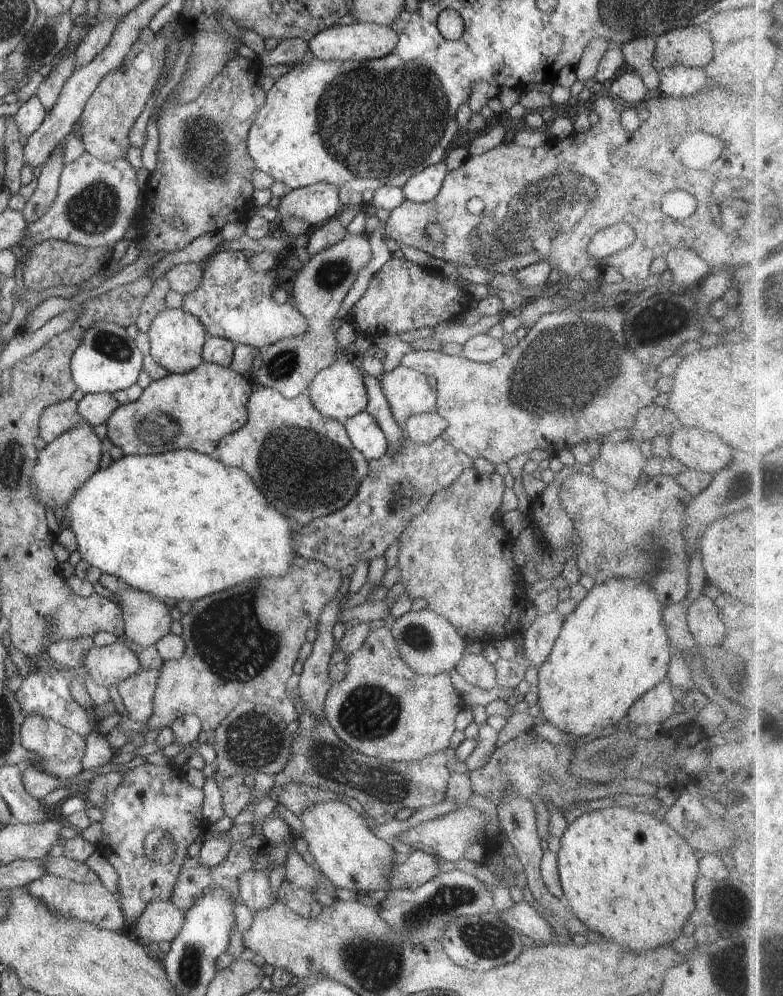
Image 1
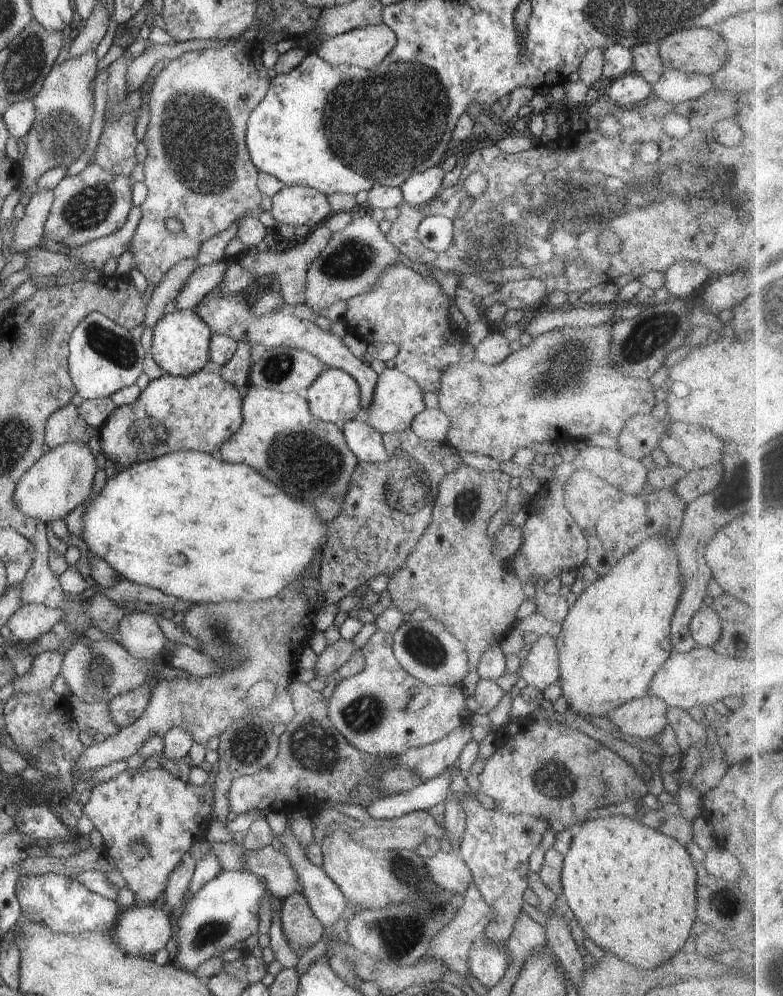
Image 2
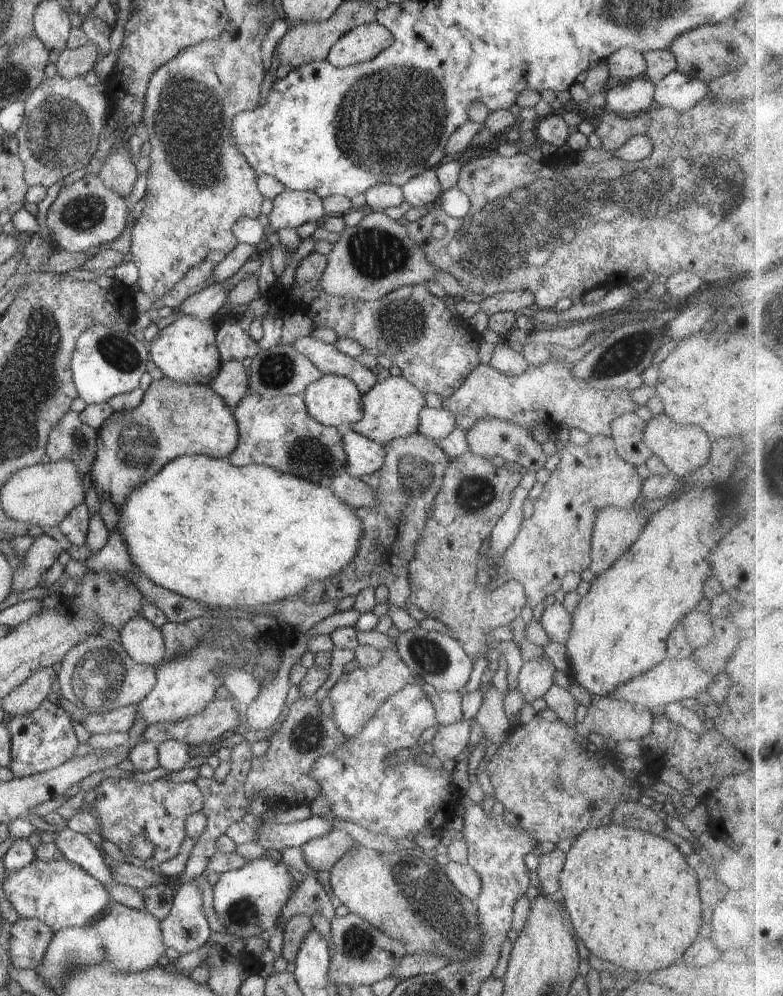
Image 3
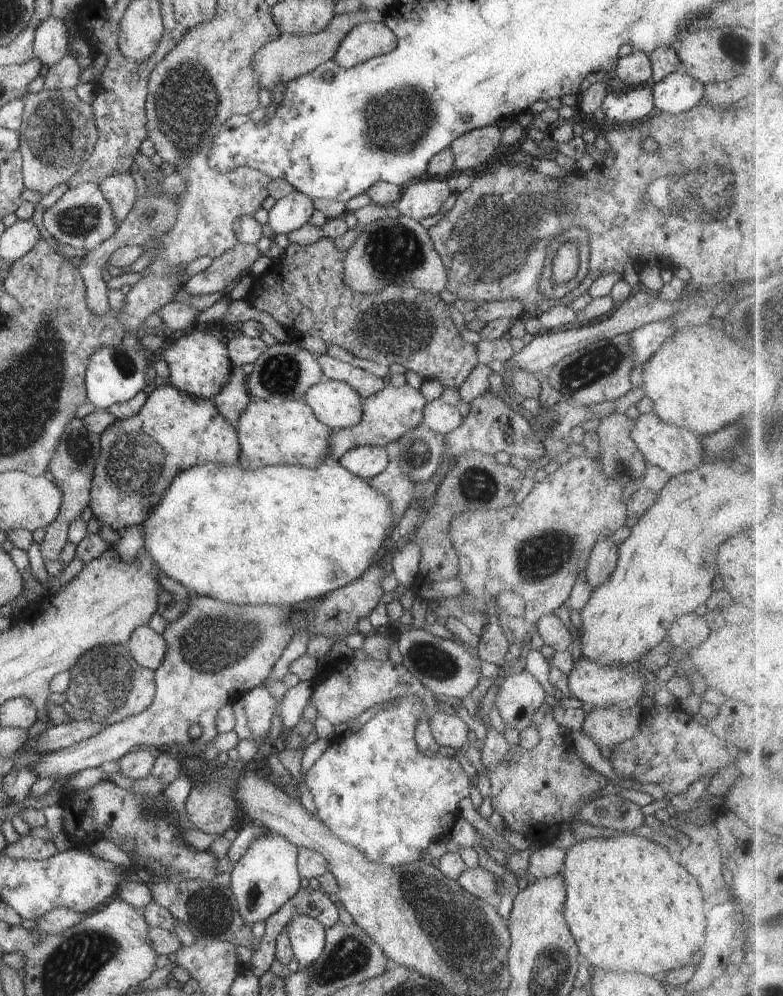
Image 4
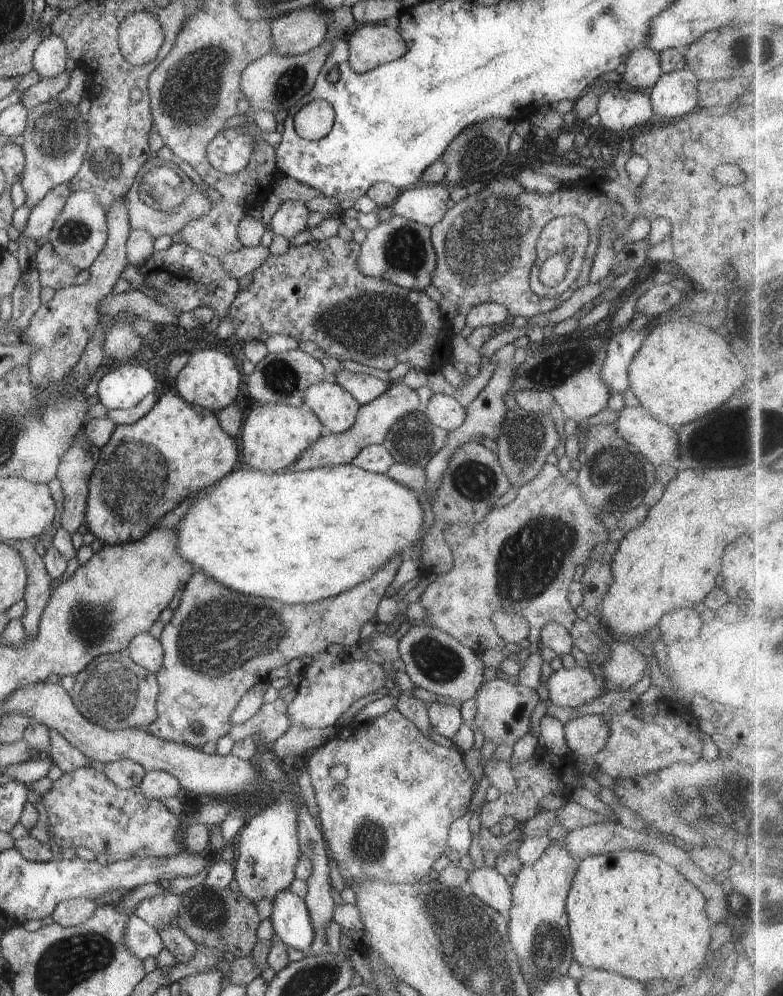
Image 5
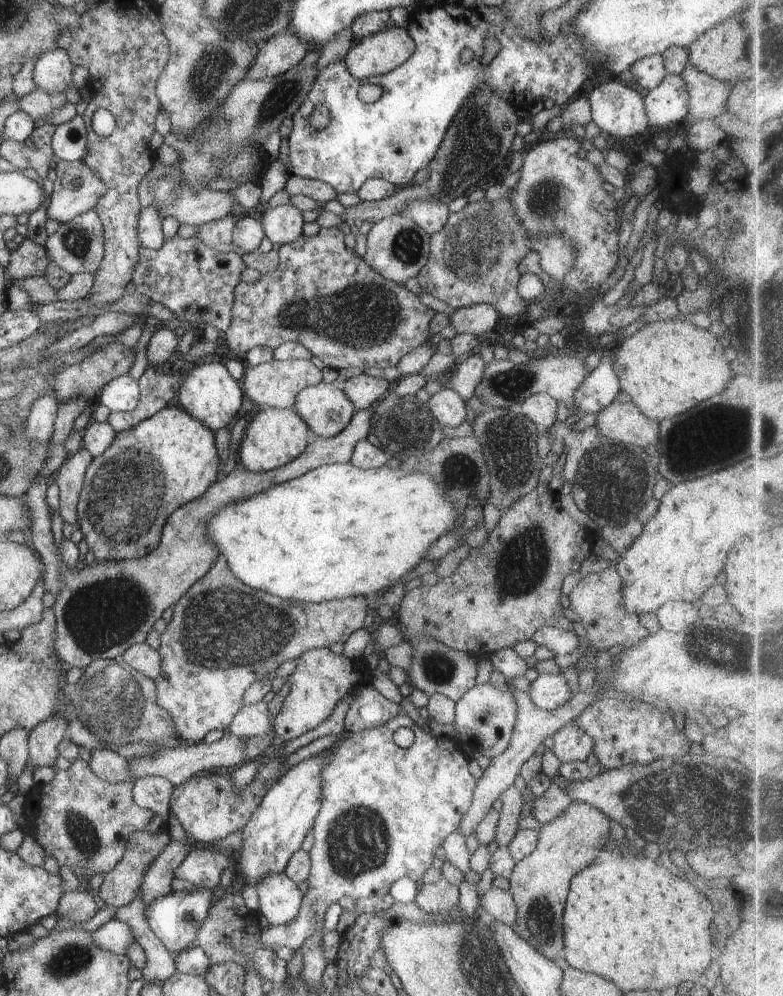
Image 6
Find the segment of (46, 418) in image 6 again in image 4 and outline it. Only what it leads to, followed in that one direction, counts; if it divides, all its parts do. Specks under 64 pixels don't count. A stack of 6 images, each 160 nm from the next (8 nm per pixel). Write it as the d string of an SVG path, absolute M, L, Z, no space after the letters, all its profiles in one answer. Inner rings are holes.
M128 172L125 175L106 177L99 187L104 198L111 204L116 224L119 227L136 202L136 183Z

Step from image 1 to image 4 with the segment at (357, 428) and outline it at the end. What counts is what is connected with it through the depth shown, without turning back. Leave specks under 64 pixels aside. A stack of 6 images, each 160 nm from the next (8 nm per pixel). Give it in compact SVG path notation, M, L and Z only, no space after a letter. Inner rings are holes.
M368 445L350 449L339 460L344 468L365 479L378 476L389 462L387 449Z

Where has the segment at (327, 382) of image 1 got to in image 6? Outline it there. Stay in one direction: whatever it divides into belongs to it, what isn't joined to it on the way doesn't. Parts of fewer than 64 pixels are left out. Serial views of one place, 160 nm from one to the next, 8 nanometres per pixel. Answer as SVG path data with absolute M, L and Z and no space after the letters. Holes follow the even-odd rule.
M340 383L306 387L295 398L294 410L306 422L313 437L329 439L344 430L355 413Z

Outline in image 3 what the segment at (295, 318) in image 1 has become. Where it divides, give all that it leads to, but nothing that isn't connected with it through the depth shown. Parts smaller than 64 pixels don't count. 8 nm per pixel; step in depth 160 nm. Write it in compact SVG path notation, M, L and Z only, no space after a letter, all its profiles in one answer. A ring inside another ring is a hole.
M308 336L298 338L290 345L309 358L324 375L346 377L355 382L362 394L378 383L376 370L372 371L356 359L338 351L332 343L326 344Z

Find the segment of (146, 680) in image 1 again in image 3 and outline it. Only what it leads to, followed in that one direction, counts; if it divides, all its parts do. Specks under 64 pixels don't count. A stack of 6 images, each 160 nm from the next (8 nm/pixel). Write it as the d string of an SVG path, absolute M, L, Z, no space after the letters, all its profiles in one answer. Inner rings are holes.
M137 705L130 707L120 707L112 712L86 713L81 718L81 724L88 734L100 734L109 732L114 736L124 737L132 728Z

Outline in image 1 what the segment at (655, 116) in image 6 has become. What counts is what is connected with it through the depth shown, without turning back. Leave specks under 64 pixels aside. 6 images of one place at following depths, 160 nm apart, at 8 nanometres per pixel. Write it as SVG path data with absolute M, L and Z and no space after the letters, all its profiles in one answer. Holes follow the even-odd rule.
M681 65L659 70L659 81L657 93L678 98L692 96L710 84L704 69Z

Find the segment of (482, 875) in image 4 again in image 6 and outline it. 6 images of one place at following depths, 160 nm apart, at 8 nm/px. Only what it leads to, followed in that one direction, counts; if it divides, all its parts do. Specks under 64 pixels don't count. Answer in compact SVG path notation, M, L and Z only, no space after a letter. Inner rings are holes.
M492 886L480 899L485 918L500 921L514 928L517 924L517 906L509 891Z

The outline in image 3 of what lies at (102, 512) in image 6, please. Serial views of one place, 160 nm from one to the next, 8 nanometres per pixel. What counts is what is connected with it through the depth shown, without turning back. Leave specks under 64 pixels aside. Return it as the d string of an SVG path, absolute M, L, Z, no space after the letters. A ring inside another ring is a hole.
M162 377L153 380L136 408L112 413L98 434L95 461L91 466L91 482L99 498L111 500L120 513L125 497L171 460L184 455L206 455L217 459L228 457L236 450L239 430L232 410L209 386L189 385Z

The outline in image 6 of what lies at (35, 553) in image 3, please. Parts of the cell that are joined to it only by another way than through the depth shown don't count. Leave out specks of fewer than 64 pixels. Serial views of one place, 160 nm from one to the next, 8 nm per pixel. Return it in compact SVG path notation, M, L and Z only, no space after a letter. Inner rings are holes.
M84 448L76 454L70 454L54 474L53 480L59 488L59 515L64 523L73 525L77 522L77 504L87 466L94 457Z

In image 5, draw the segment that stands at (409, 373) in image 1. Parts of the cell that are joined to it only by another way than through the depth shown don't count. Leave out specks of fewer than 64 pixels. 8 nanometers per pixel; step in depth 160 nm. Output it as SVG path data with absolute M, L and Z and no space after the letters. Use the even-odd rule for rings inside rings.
M401 381L393 382L383 395L377 396L372 402L361 405L354 424L340 434L325 432L312 446L309 446L286 471L309 471L327 466L345 465L351 463L356 455L368 445L382 445L392 424L412 411L421 410L419 396L416 390Z

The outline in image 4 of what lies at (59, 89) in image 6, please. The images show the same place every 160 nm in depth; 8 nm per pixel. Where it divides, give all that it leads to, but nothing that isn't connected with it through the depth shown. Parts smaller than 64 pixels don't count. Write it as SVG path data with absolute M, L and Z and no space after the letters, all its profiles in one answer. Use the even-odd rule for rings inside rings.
M48 17L36 29L33 42L34 57L50 68L69 54L70 31L62 19Z

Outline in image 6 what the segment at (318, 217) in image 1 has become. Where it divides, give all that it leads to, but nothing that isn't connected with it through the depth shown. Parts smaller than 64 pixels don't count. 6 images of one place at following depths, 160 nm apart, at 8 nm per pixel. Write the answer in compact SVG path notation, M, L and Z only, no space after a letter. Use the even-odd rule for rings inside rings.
M290 204L265 208L258 216L266 238L274 244L290 244L303 234L302 211Z

